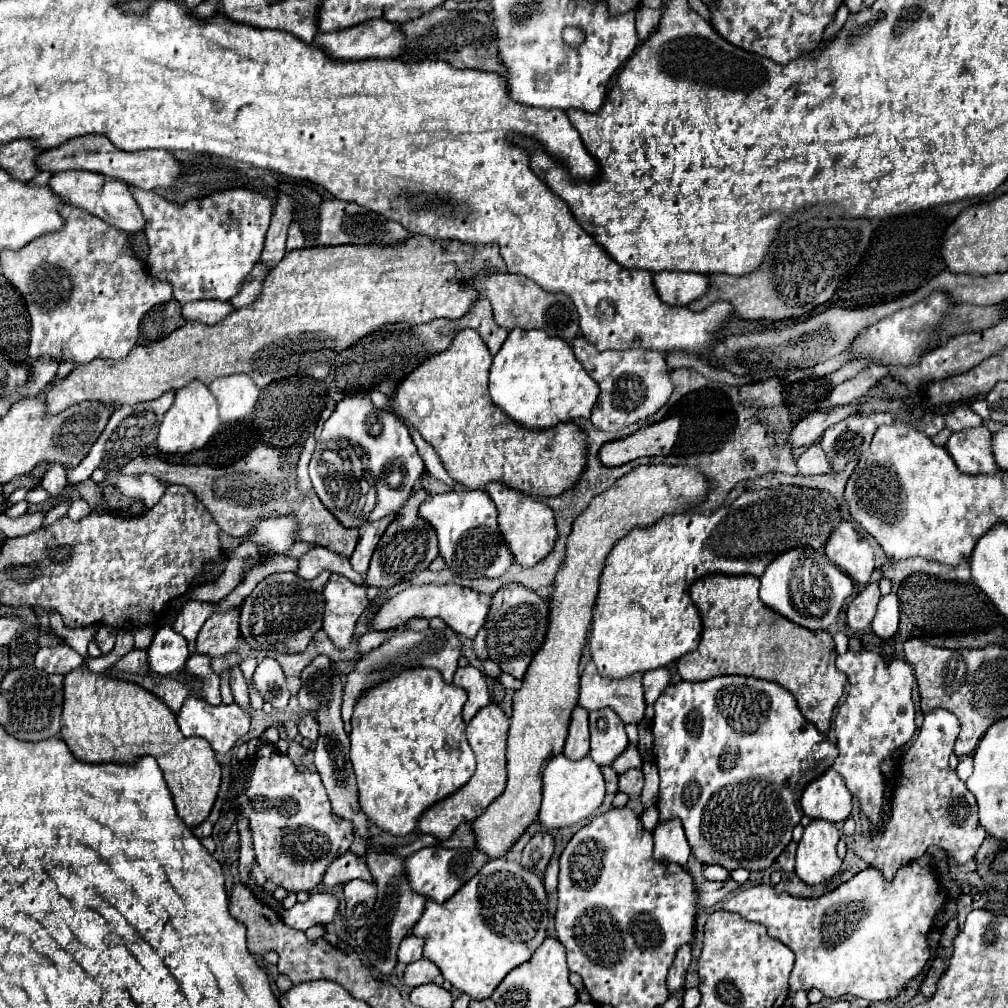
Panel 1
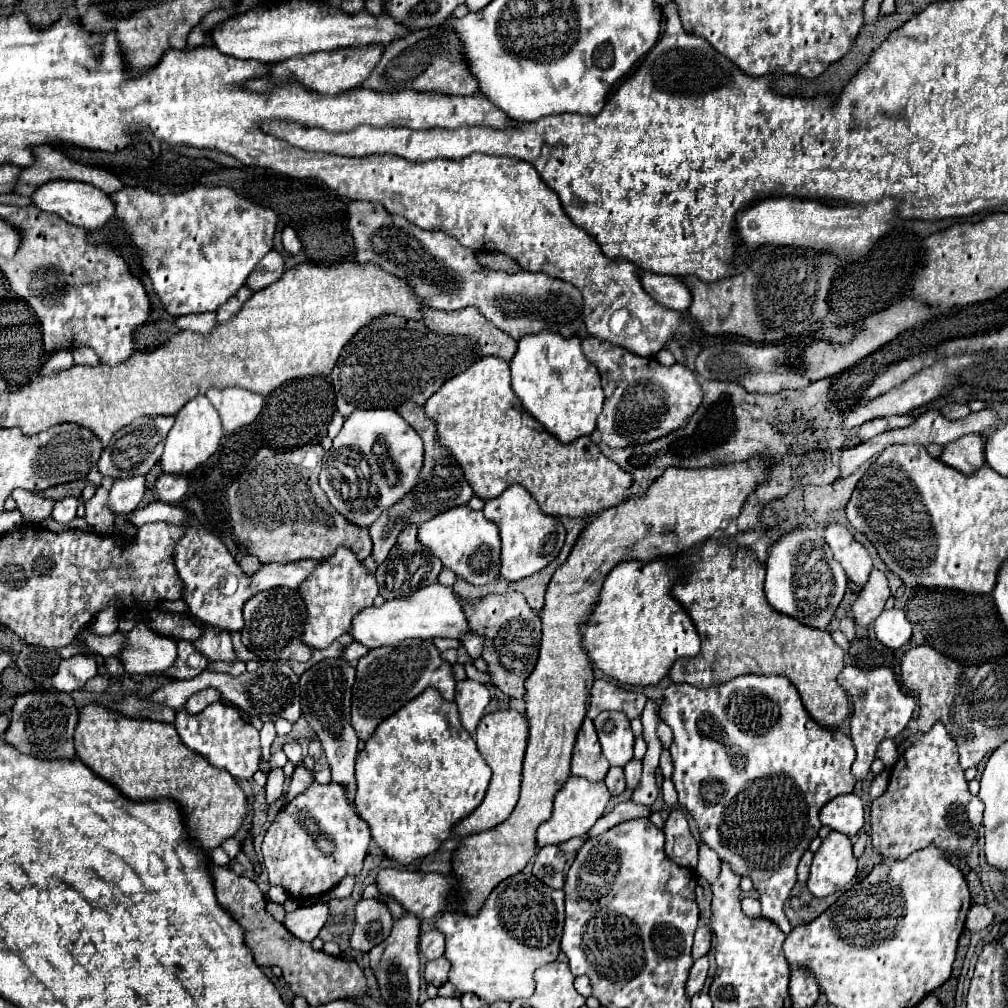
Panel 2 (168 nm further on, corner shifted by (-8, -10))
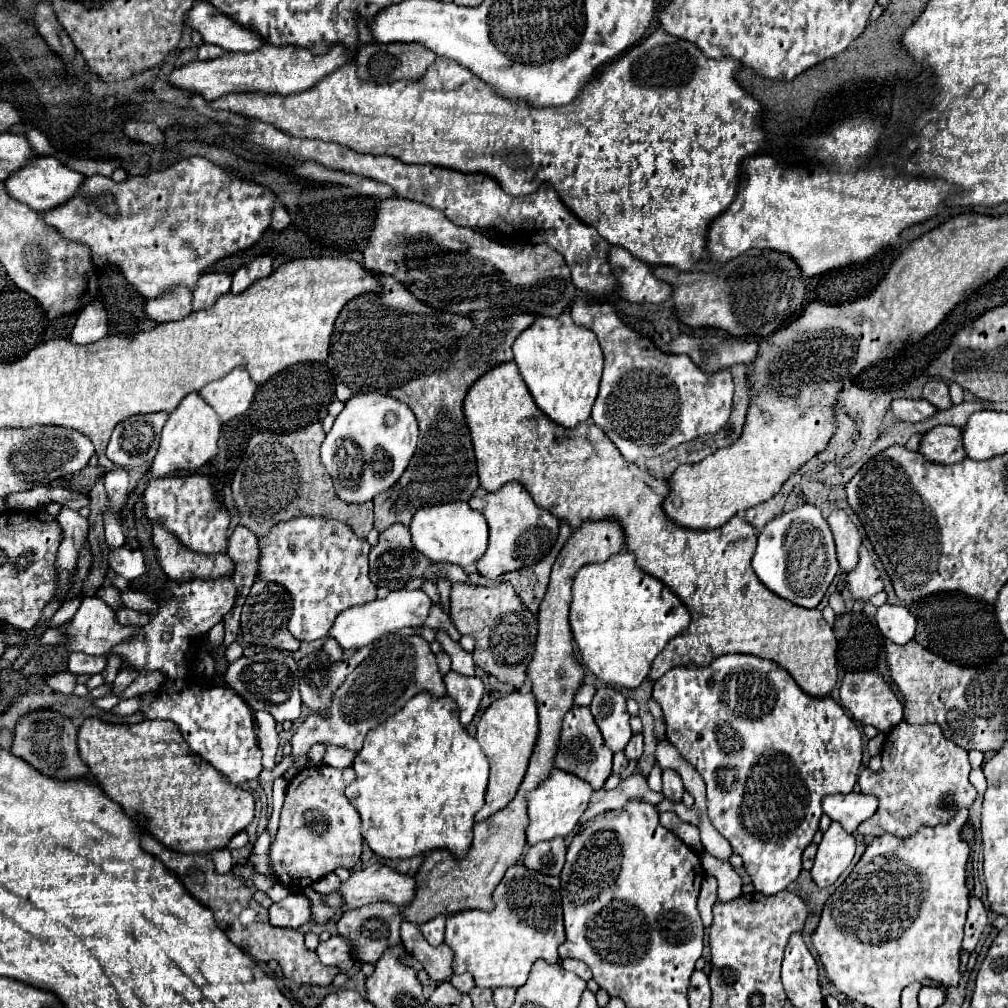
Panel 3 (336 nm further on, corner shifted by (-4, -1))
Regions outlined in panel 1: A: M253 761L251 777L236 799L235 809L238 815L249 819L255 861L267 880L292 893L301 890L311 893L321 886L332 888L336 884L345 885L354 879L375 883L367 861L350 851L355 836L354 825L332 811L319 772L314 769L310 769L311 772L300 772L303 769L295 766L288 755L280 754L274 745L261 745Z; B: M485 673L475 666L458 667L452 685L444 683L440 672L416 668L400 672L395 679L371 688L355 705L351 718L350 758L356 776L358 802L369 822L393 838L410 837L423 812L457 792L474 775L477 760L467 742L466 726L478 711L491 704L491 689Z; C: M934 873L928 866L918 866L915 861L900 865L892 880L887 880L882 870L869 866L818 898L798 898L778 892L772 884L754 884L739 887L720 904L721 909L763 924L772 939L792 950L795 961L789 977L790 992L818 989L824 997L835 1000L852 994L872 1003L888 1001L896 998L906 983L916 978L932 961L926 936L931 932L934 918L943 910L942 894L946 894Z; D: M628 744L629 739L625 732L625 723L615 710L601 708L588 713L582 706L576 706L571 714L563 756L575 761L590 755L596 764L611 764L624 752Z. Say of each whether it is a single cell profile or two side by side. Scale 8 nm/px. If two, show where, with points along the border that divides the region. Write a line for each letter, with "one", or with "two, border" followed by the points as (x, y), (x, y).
A: two, border (349, 851), (339, 856), (323, 872), (319, 881), (320, 886)
B: two, border (452, 685), (461, 687), (467, 696), (460, 713), (466, 723)
C: one
D: two, border (589, 713), (589, 734), (589, 754)

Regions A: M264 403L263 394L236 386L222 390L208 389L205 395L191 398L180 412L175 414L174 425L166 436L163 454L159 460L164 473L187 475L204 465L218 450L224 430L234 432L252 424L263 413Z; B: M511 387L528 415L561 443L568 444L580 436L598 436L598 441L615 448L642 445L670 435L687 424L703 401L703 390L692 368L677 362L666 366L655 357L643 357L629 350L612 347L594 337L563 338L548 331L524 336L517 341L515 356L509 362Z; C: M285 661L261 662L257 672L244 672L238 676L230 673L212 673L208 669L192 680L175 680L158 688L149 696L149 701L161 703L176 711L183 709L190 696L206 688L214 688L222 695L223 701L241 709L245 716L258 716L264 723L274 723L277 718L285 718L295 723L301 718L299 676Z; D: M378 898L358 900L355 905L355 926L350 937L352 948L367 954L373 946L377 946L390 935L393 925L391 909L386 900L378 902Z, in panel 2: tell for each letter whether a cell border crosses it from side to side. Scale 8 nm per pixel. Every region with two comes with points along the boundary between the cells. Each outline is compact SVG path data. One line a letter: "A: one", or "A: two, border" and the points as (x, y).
A: two, border (205, 394), (217, 412), (221, 426), (224, 429)
B: two, border (582, 338), (581, 351), (598, 370), (604, 397), (594, 428), (596, 433)
C: one
D: one

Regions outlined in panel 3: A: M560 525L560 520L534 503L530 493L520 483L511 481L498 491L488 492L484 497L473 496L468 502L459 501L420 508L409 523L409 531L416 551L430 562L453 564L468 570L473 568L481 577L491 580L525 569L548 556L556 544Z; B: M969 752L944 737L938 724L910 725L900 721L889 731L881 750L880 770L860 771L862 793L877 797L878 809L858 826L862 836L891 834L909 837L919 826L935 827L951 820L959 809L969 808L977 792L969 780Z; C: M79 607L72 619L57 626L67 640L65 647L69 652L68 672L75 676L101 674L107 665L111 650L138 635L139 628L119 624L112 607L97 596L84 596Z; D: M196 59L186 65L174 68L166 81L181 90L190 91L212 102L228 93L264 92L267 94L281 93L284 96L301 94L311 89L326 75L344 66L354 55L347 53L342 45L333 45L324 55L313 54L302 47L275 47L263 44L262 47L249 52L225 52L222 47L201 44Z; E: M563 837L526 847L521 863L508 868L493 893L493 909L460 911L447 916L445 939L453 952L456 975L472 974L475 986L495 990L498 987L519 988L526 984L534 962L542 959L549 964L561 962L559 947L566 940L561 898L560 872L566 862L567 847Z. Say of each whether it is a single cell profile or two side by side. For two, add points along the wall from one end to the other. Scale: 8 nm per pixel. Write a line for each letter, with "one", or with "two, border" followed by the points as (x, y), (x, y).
A: two, border (467, 504), (485, 518), (488, 527), (486, 548), (473, 567)
B: one
C: two, border (69, 652), (84, 652), (92, 655), (108, 654)
D: two, border (225, 52), (214, 58), (196, 58)
E: two, border (521, 861), (531, 870), (558, 876)

